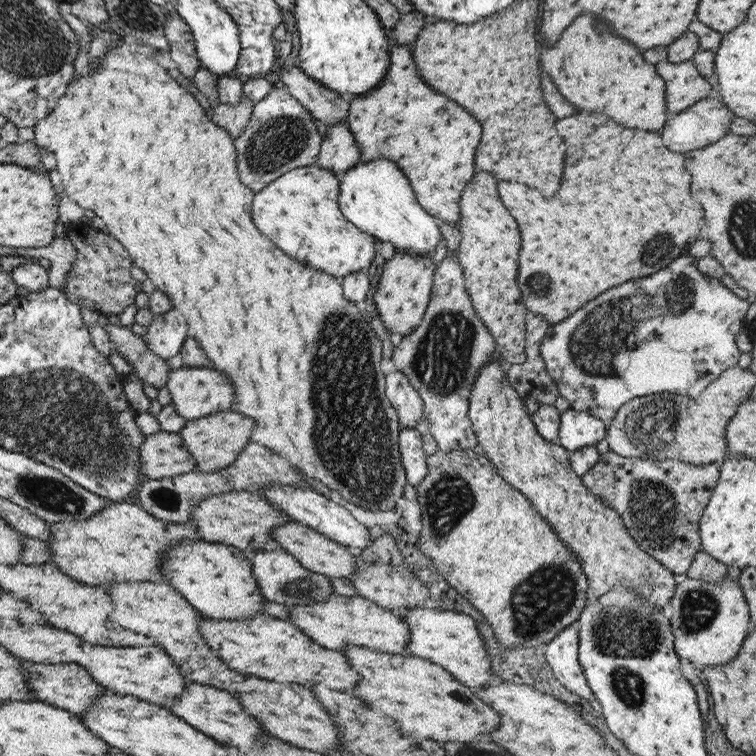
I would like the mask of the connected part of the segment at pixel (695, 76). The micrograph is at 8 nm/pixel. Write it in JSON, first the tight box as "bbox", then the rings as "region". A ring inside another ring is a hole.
{"bbox":[654,60,711,115],"region":[[[665,60],[654,65],[664,83],[664,102],[669,115],[707,98],[711,85],[699,74],[691,60],[677,64]]]}

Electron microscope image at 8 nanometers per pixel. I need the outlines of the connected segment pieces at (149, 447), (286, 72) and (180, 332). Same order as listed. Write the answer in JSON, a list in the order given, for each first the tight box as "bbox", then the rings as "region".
[{"bbox":[138,431,193,479],"region":[[[158,431],[145,437],[138,447],[138,470],[145,479],[171,478],[192,472],[193,466],[178,433]]]},{"bbox":[277,66,348,126],"region":[[[299,66],[277,71],[287,93],[303,106],[313,120],[327,126],[343,122],[348,114],[348,104],[327,87],[311,80]]]},{"bbox":[141,310,187,360],"region":[[[169,310],[152,318],[146,328],[141,338],[145,346],[161,360],[173,358],[180,351],[183,338],[187,336],[187,324],[177,310]]]}]

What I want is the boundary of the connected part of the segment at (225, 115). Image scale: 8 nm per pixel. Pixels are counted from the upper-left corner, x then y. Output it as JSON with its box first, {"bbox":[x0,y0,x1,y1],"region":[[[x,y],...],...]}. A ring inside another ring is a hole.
{"bbox":[211,99,253,139],"region":[[[243,99],[237,105],[218,104],[214,109],[211,121],[215,122],[219,128],[223,128],[229,138],[234,139],[243,132],[247,119],[252,111],[253,103]]]}

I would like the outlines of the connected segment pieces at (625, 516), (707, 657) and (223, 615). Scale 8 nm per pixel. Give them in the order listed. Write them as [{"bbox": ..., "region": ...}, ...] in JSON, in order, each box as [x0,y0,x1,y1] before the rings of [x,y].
[{"bbox":[580,451,718,575],"region":[[[609,451],[598,456],[596,464],[589,468],[580,480],[605,507],[610,507],[621,518],[623,526],[637,546],[674,575],[685,573],[695,553],[701,548],[699,519],[709,501],[710,492],[717,484],[718,470],[718,463],[689,465],[674,459],[649,461],[636,457],[621,457]]]},{"bbox":[667,578,753,667],"region":[[[726,578],[718,584],[683,580],[675,587],[667,608],[673,634],[673,652],[677,654],[677,658],[697,662],[702,667],[727,664],[729,660],[733,660],[745,636],[753,630],[747,602],[738,582],[731,582]]]},{"bbox":[160,539,265,619],"region":[[[179,539],[161,555],[160,581],[177,590],[183,600],[211,619],[243,619],[263,613],[265,598],[253,579],[248,553],[201,539]]]}]

